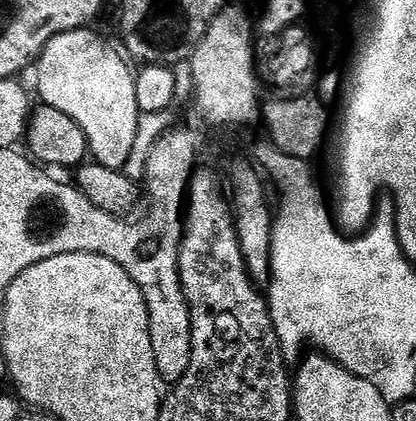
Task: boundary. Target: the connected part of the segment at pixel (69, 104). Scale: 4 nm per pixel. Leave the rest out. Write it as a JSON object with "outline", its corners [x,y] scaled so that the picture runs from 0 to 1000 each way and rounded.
{"outline":[[[204,64],[154,76],[113,105],[87,150],[94,238],[108,249],[156,266],[197,302],[212,333],[212,361],[228,390],[267,401],[298,401],[313,378],[313,359],[322,359],[322,330],[339,273],[329,249],[325,171],[308,159],[310,147],[284,116],[279,121],[255,95],[221,74],[226,71]]]}

